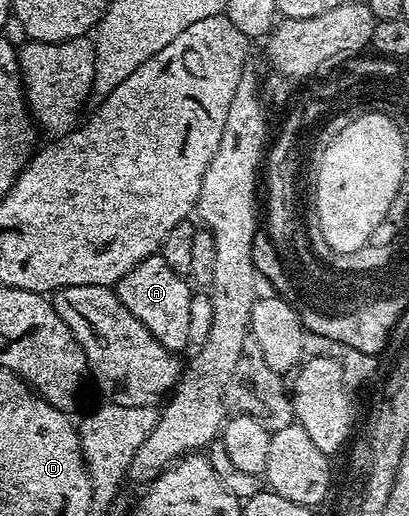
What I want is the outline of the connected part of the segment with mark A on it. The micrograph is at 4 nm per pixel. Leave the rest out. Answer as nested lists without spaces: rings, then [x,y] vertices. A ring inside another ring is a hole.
[[[160,254],[148,256],[135,265],[115,285],[115,291],[123,306],[127,306],[127,310],[131,310],[131,314],[139,318],[139,322],[143,322],[167,350],[180,353],[181,348],[190,347],[187,329],[191,322],[191,284],[186,277],[175,274]]]

